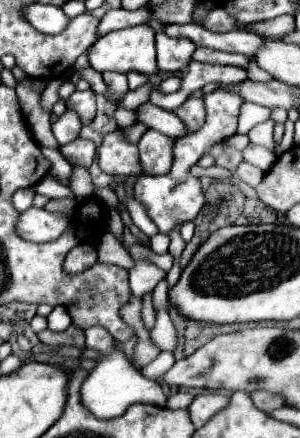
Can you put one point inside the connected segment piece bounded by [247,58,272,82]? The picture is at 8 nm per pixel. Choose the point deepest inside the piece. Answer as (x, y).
(253, 73)

